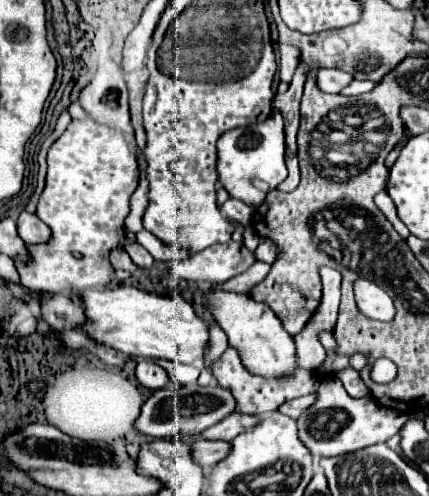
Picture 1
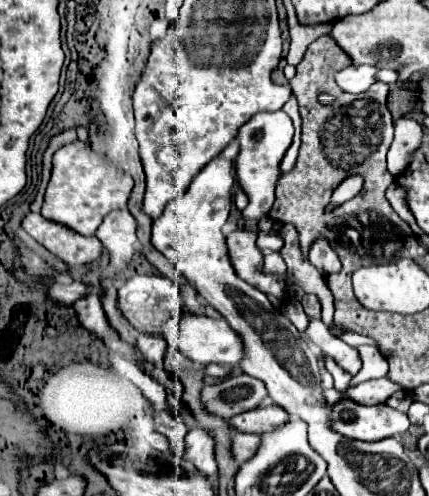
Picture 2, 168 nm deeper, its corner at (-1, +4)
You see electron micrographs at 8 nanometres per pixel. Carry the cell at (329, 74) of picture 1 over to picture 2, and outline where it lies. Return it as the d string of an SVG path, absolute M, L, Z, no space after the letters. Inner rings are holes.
M347 66L341 72L335 74L335 82L343 92L351 92L351 94L363 94L375 80L377 68L373 66Z

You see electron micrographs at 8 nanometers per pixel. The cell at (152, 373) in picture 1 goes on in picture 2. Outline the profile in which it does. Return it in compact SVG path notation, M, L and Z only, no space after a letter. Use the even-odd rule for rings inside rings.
M139 336L137 350L145 362L149 362L153 366L163 366L163 356L165 356L167 348L165 348L165 340L161 340L161 336Z

